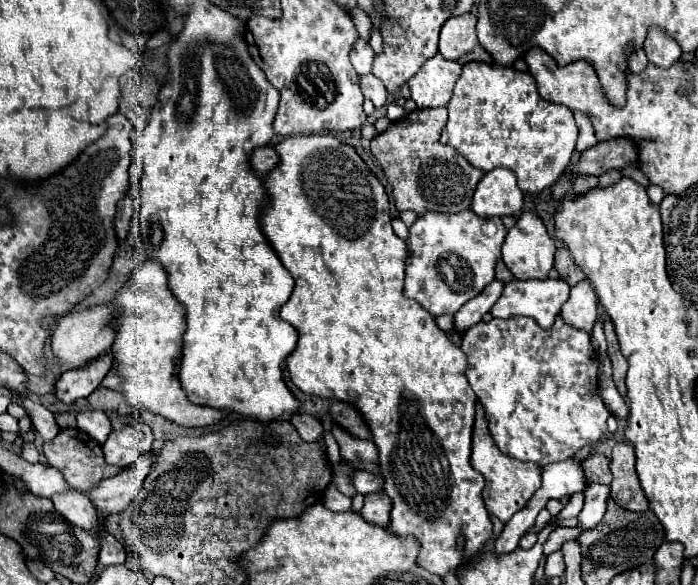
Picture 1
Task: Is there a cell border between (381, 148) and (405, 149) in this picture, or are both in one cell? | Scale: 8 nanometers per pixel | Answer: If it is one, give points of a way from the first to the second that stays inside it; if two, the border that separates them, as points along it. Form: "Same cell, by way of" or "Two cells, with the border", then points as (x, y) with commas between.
Same cell, by way of (384, 138)

